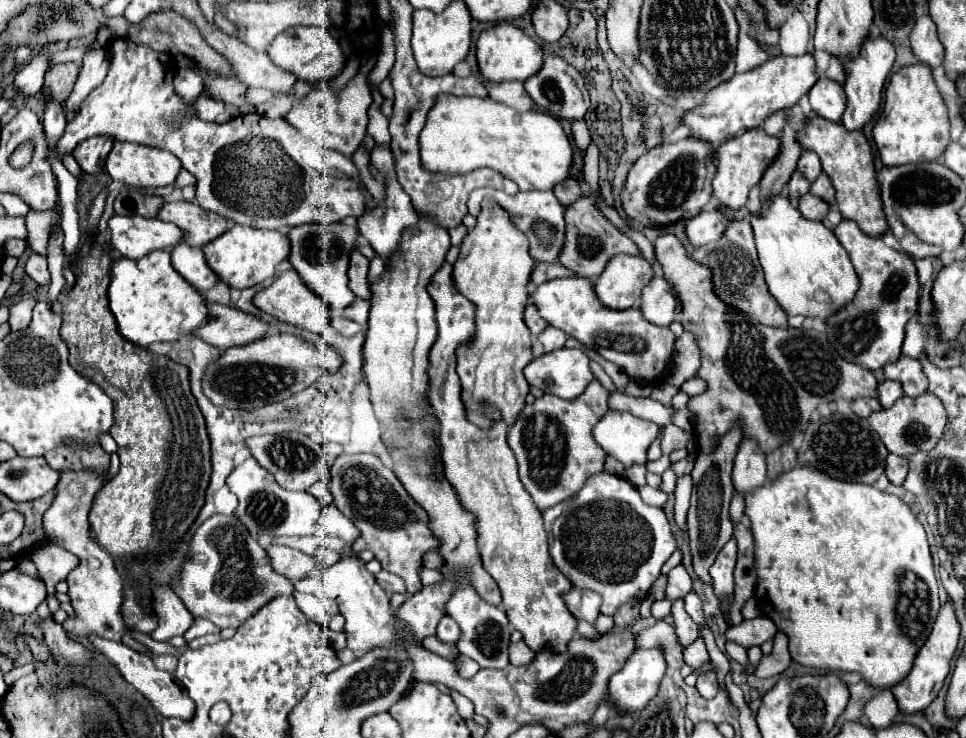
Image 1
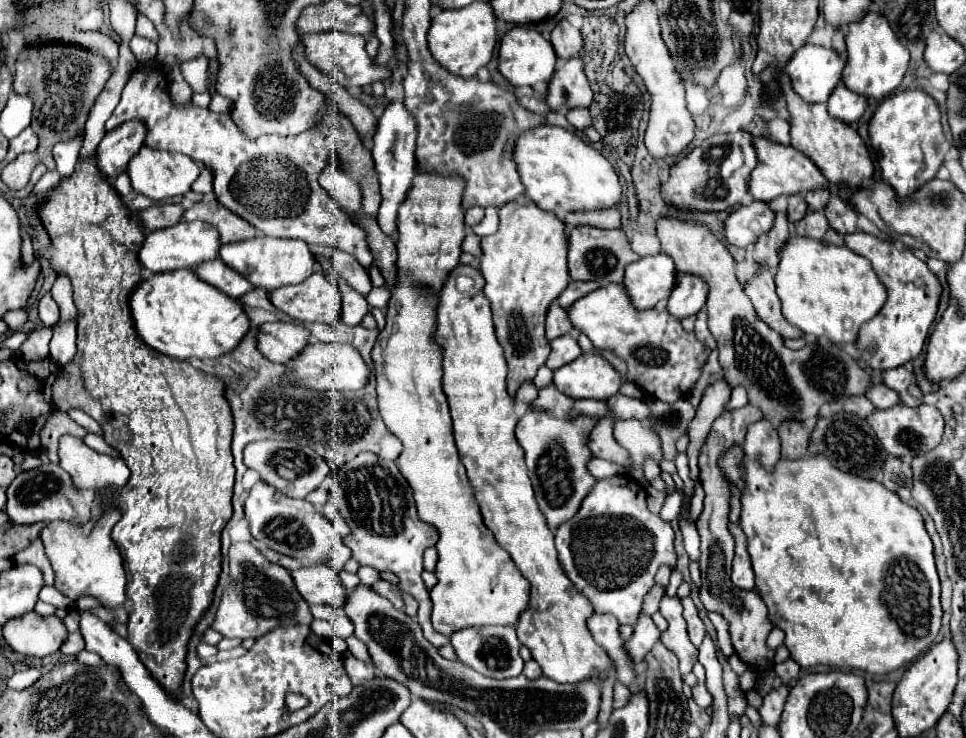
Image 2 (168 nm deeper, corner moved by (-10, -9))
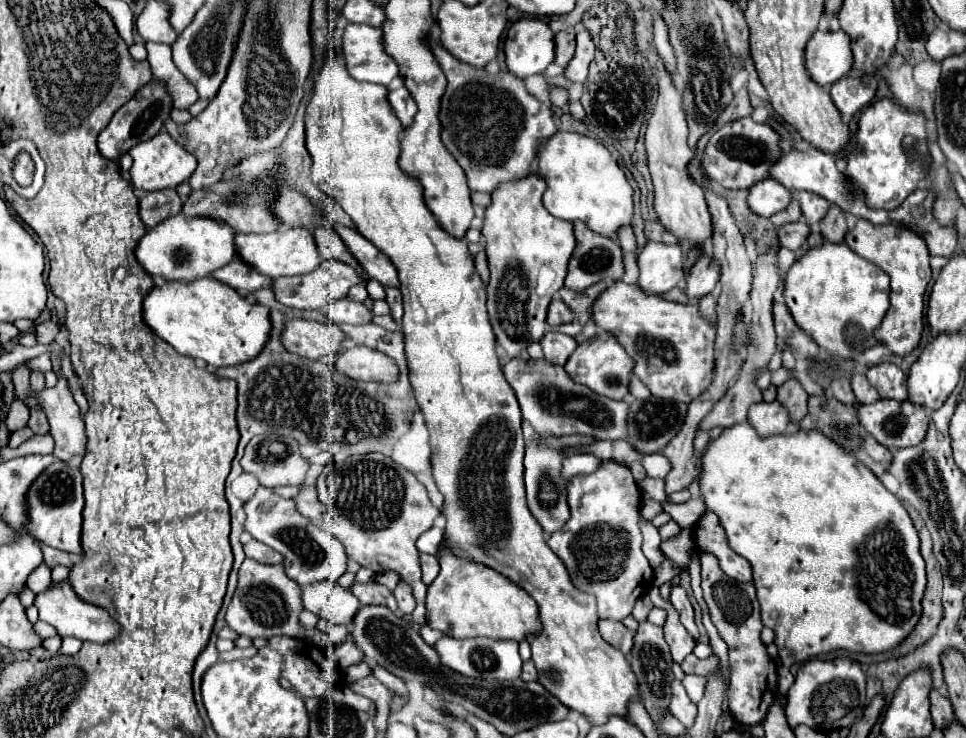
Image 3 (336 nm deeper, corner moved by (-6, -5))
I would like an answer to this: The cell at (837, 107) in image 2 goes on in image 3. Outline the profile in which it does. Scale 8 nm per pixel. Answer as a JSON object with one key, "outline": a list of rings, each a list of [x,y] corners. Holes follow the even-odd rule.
{"outline":[[[843,77],[837,83],[831,85],[831,99],[835,103],[835,107],[841,111],[843,121],[849,123],[851,117],[865,109],[877,91],[877,77]]]}

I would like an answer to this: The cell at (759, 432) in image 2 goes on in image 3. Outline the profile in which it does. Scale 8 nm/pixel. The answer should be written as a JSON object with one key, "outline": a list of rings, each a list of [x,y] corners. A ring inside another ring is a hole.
{"outline":[[[761,401],[749,407],[749,423],[753,429],[757,429],[759,437],[771,437],[789,429],[789,415],[781,407],[781,403]]]}

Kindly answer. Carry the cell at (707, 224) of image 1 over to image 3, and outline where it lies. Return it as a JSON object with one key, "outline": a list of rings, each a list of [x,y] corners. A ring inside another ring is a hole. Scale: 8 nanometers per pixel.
{"outline":[[[763,179],[749,189],[749,209],[759,217],[771,217],[773,213],[785,209],[791,201],[793,191],[781,187],[775,179]]]}

